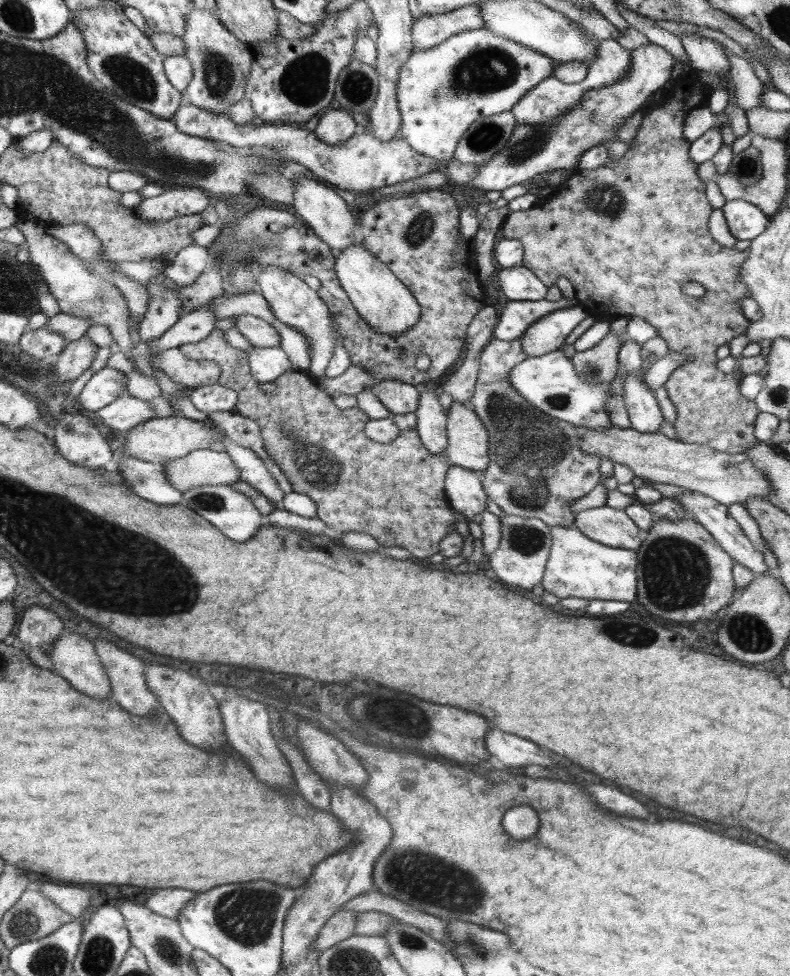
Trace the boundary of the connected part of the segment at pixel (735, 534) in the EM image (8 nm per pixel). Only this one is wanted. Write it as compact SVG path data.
M699 492L682 493L676 499L696 522L699 522L717 540L717 543L733 558L734 561L749 568L755 576L769 573L769 568L764 562L763 554L754 548L748 537L742 532L737 520L734 520L727 511L727 506L717 500L704 496Z

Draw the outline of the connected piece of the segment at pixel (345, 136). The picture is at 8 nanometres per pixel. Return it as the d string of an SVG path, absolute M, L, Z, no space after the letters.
M338 108L322 115L313 132L322 142L334 146L346 142L360 129L359 121L354 114Z

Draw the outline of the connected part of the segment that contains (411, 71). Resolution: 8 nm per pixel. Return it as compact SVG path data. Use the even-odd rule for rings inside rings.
M486 27L451 36L443 44L428 50L414 50L400 69L396 87L401 112L400 135L424 156L439 163L453 157L456 145L476 119L511 111L516 103L536 84L553 74L551 57L532 50L508 37L498 36Z

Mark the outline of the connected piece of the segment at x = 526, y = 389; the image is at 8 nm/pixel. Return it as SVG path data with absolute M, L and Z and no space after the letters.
M561 349L543 356L528 357L527 360L510 369L509 380L520 397L524 397L532 406L558 420L563 420L577 427L601 431L612 427L605 409L610 400L610 383L590 385L574 371L572 358L566 358Z

